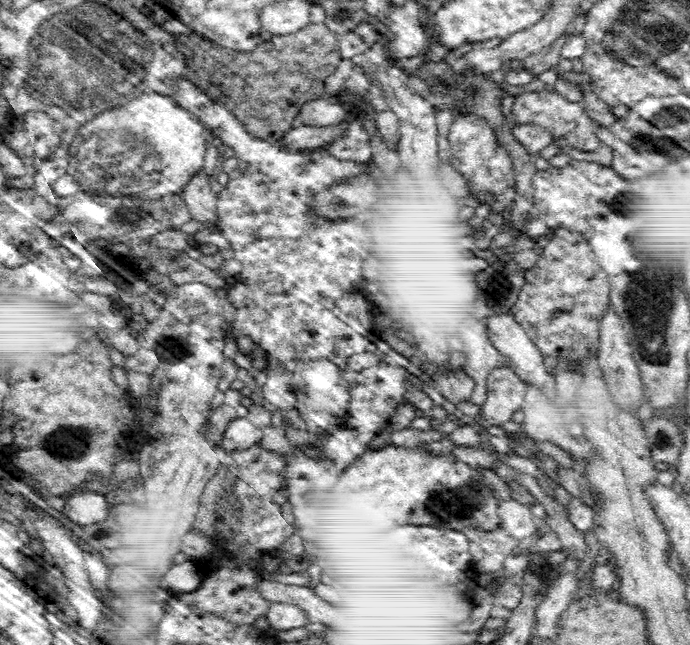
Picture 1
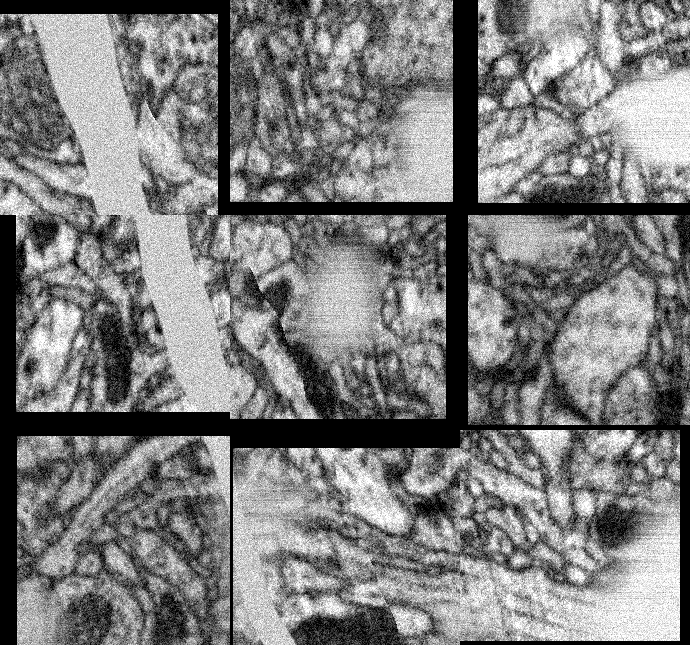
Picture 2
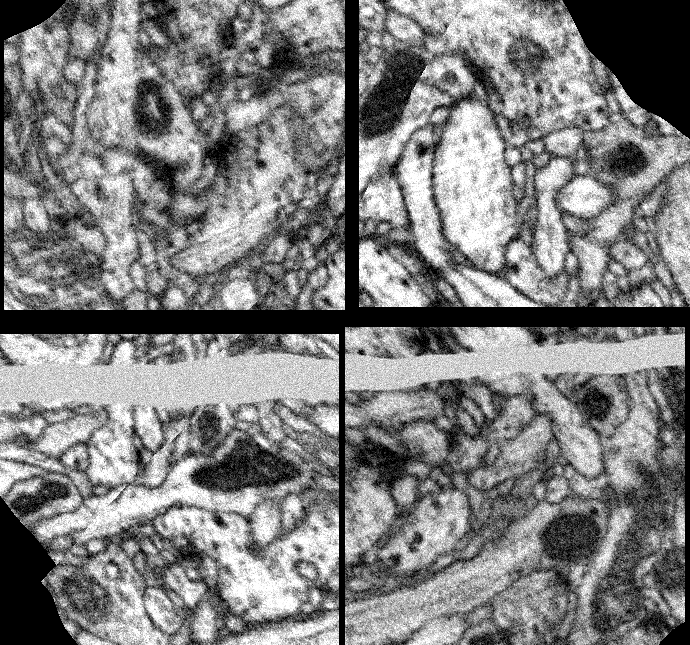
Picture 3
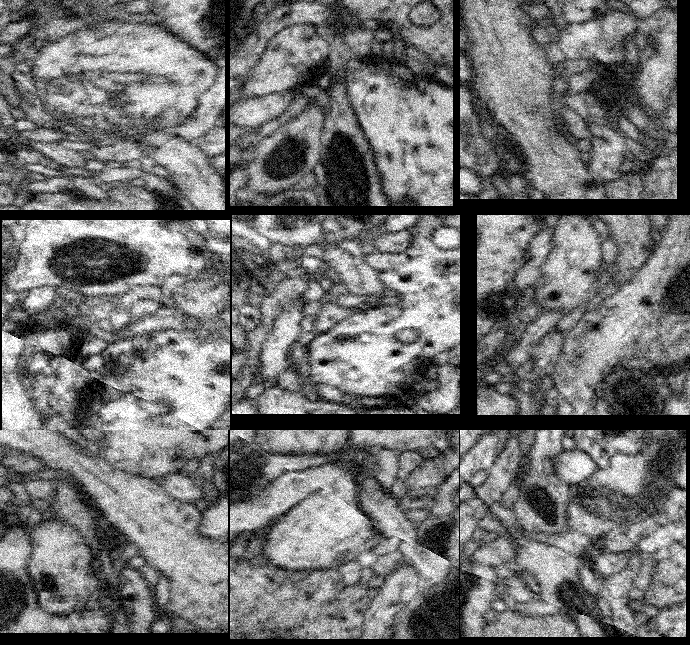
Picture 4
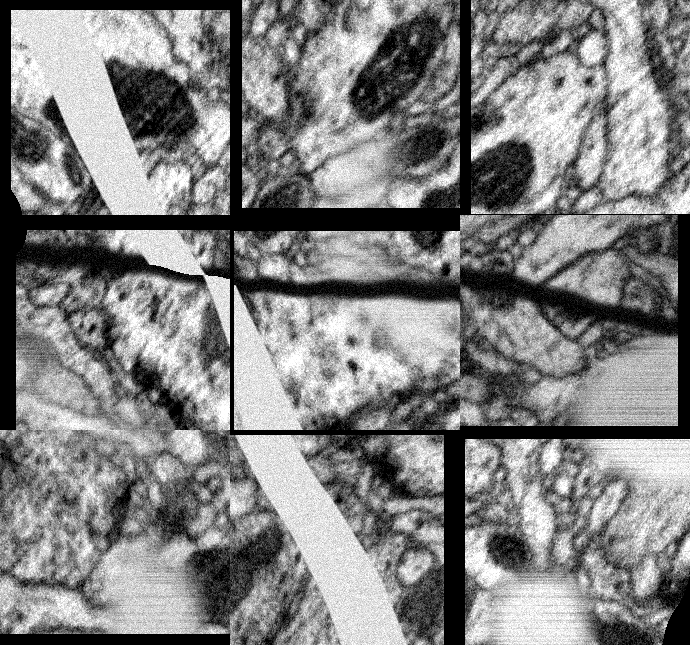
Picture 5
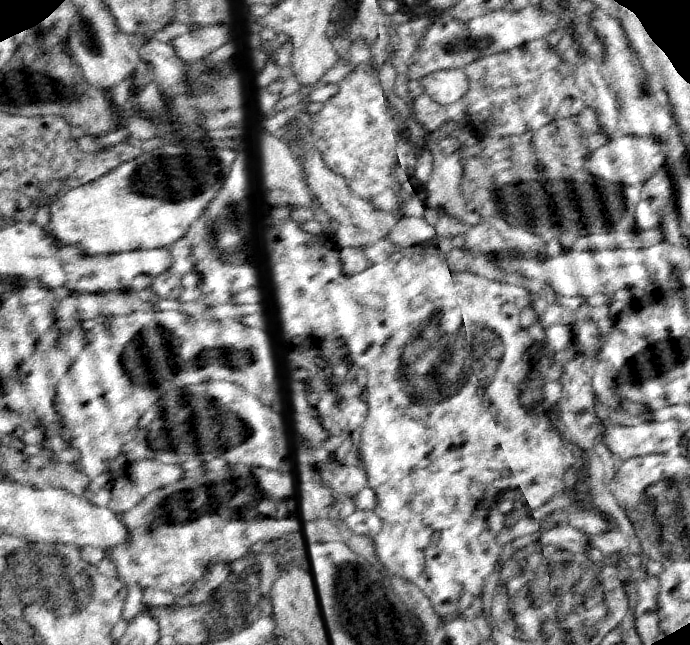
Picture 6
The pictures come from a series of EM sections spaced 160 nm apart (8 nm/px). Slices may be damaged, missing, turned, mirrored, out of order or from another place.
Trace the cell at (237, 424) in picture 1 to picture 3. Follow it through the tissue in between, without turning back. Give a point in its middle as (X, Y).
(384, 199)

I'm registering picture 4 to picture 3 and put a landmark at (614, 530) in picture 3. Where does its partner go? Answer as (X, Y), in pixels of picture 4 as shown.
(636, 448)

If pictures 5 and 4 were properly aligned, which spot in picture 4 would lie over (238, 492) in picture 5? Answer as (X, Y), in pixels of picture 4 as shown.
(578, 293)

